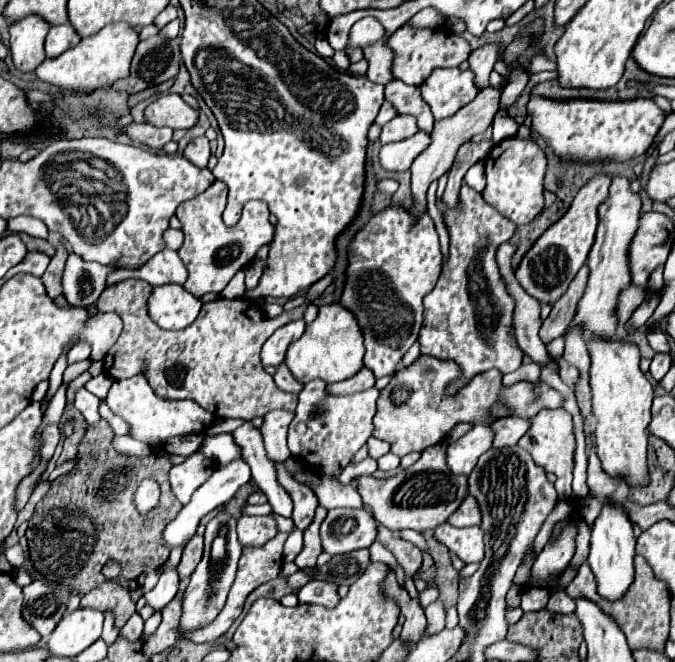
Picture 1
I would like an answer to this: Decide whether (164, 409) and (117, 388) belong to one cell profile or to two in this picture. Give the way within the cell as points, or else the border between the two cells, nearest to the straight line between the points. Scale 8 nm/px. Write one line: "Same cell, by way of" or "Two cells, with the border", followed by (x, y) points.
Same cell, by way of (135, 405)

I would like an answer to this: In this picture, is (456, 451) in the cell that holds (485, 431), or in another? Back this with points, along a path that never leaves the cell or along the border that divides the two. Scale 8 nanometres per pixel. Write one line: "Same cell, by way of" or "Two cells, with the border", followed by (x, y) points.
Same cell, by way of (469, 451)

